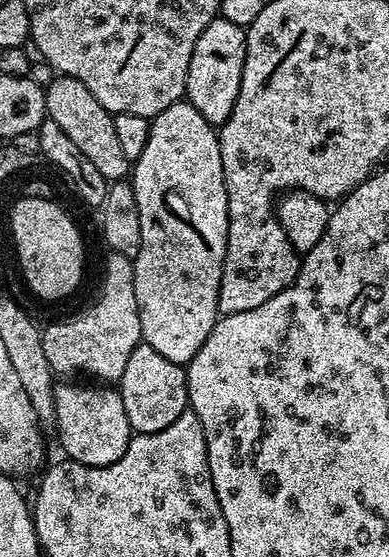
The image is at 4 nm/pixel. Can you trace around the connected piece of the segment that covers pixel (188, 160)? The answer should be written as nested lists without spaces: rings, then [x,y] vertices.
[[[178,102],[167,106],[167,110],[163,110],[159,115],[152,117],[149,126],[149,137],[147,138],[147,146],[143,148],[143,154],[135,161],[131,168],[131,183],[135,190],[135,200],[139,206],[139,226],[141,227],[141,245],[136,256],[132,257],[133,273],[135,274],[135,298],[139,302],[139,314],[141,315],[141,335],[144,343],[150,344],[155,350],[159,350],[159,354],[163,354],[163,358],[167,358],[171,362],[185,366],[189,361],[195,358],[195,354],[203,346],[203,342],[207,342],[207,338],[211,334],[211,330],[217,325],[219,313],[217,303],[219,302],[219,286],[221,285],[221,271],[223,270],[223,262],[225,261],[225,251],[227,250],[227,226],[229,225],[229,211],[227,210],[227,186],[223,178],[223,158],[221,157],[221,141],[219,132],[214,125],[207,122],[207,118],[203,118],[203,114],[199,114],[199,110],[195,110],[195,106],[188,102]]]

